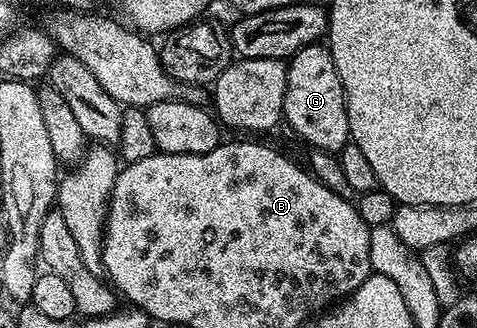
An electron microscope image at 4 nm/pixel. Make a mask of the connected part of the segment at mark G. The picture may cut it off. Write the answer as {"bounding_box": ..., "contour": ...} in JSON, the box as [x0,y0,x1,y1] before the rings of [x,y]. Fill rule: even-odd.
{"bounding_box":[283,43,349,155],"contour":[[[316,43],[301,47],[289,58],[287,82],[285,83],[283,117],[291,129],[303,141],[308,141],[312,150],[337,155],[349,144],[349,115],[343,84],[337,75],[333,55],[326,44]]]}

